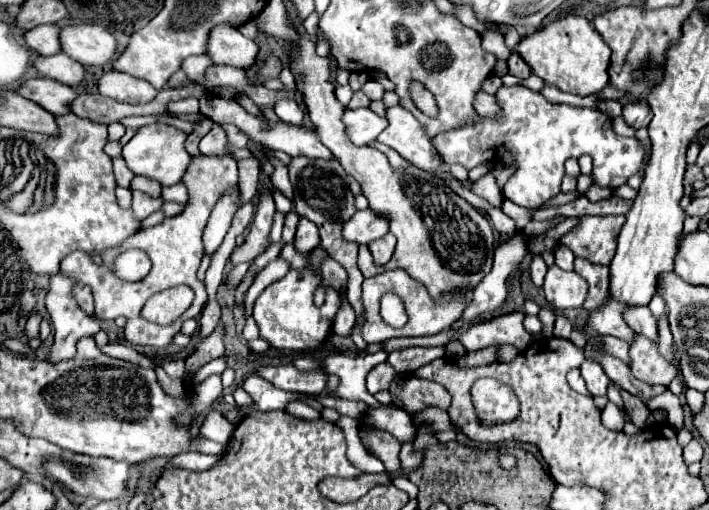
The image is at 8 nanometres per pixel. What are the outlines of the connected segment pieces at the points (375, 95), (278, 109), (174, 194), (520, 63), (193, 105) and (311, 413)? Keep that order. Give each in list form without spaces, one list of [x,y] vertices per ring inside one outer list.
[[[370,80],[370,82],[366,82],[366,84],[362,86],[362,92],[364,92],[366,96],[370,96],[370,100],[382,100],[382,96],[384,96],[384,86],[382,86],[380,82],[376,82],[376,80]]]
[[[278,100],[274,104],[274,112],[280,120],[290,120],[292,124],[302,124],[302,118],[304,118],[302,108],[294,100]]]
[[[184,182],[174,184],[174,186],[166,186],[164,192],[162,192],[162,198],[164,198],[164,200],[172,200],[172,202],[182,202],[182,204],[186,204],[186,202],[188,202],[188,188],[186,188]]]
[[[516,52],[510,54],[510,58],[508,58],[508,68],[510,68],[510,74],[520,76],[520,78],[528,78],[528,76],[532,74],[530,66],[528,66],[528,64],[520,58],[520,54],[516,54]]]
[[[184,98],[178,102],[170,102],[168,110],[176,112],[176,114],[198,114],[200,112],[198,110],[198,98]]]
[[[292,402],[292,404],[288,404],[288,408],[286,408],[290,414],[294,414],[294,416],[300,416],[300,418],[306,418],[306,420],[314,420],[314,418],[318,418],[320,416],[320,412],[318,410],[312,410],[308,404],[304,404],[304,402]]]

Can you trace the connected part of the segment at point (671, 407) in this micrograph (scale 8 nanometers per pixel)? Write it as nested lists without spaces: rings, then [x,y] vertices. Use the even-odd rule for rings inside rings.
[[[668,389],[656,397],[646,400],[645,404],[651,411],[664,408],[668,414],[669,424],[677,431],[684,428],[683,407],[678,396],[674,396]]]

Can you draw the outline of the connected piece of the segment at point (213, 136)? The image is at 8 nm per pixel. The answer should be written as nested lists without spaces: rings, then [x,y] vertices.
[[[214,124],[212,130],[200,140],[200,152],[204,152],[206,156],[230,156],[226,144],[226,132],[218,124]]]

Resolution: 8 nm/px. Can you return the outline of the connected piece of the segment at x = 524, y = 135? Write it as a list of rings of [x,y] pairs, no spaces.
[[[502,86],[495,94],[496,100],[502,109],[502,117],[490,119],[480,117],[480,120],[471,125],[464,125],[461,128],[434,136],[434,148],[440,150],[440,156],[444,160],[444,166],[452,164],[462,164],[468,170],[486,162],[486,150],[492,152],[494,146],[506,146],[508,150],[514,152],[514,162],[518,164],[518,170],[510,176],[510,180],[502,188],[502,196],[512,200],[518,206],[538,210],[544,206],[550,198],[560,194],[560,182],[564,177],[564,162],[568,158],[578,158],[582,154],[592,156],[593,184],[602,186],[602,188],[618,188],[628,182],[630,176],[638,174],[644,168],[646,162],[646,148],[640,144],[638,138],[622,138],[612,130],[610,118],[600,112],[600,110],[590,110],[590,108],[574,108],[568,104],[550,104],[540,92],[534,92],[524,86]]]

